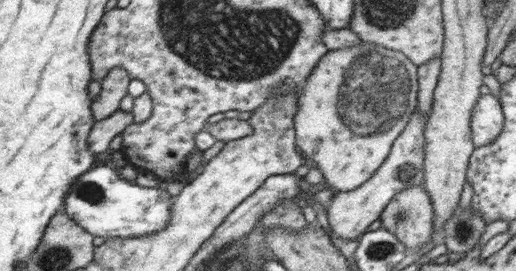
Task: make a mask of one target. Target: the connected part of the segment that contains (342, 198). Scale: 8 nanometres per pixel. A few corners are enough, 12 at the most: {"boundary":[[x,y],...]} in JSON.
{"boundary":[[418,111],[364,184],[326,204],[332,236],[356,240],[405,188],[422,185]]}

